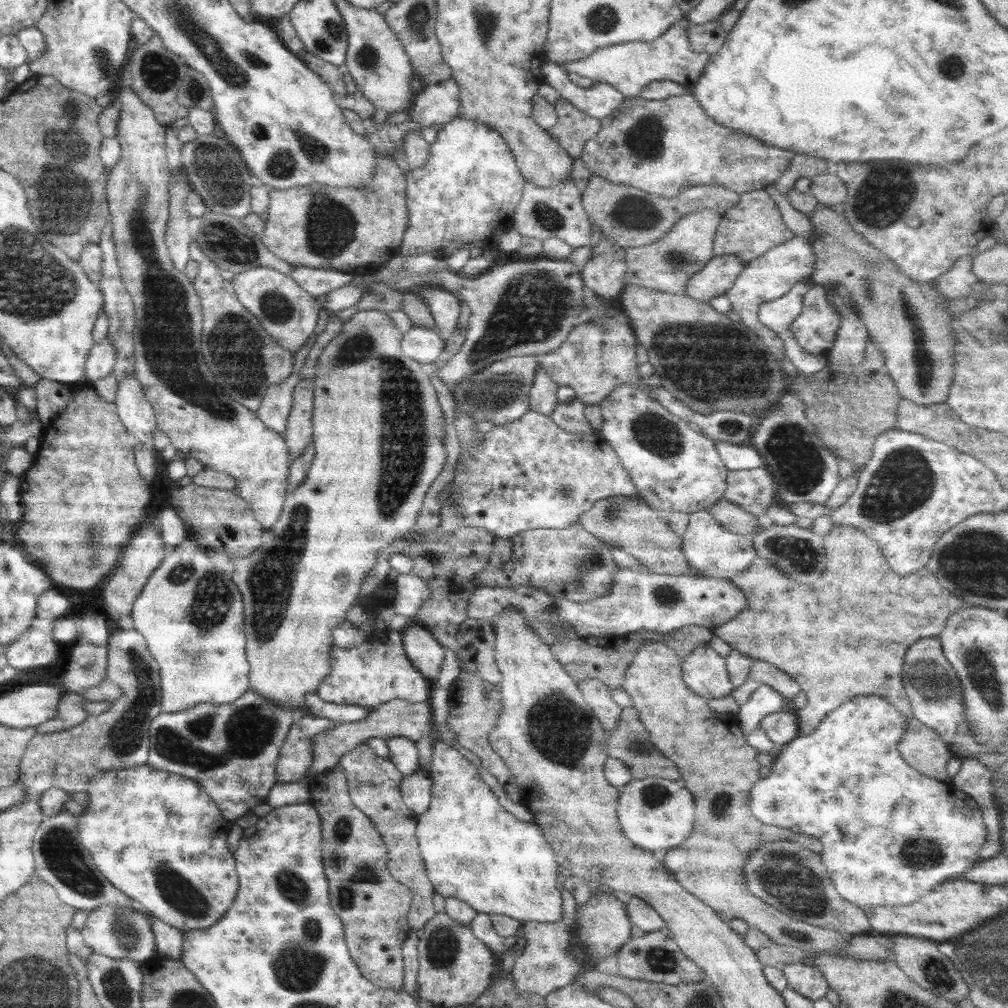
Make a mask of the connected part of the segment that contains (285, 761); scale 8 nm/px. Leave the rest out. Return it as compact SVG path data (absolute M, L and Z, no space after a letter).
M311 714L296 717L280 749L276 767L277 783L304 779L313 761L313 736L336 724L335 721Z

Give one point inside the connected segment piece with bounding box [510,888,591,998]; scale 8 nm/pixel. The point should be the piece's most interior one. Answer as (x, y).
(546, 963)

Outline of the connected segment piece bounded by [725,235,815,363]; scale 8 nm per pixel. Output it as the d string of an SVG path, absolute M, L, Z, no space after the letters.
M794 235L792 238L785 240L782 244L777 244L762 256L758 256L746 264L743 271L737 276L732 288L725 291L725 295L731 303L732 311L739 314L742 319L741 324L744 324L748 330L758 335L758 338L768 346L768 350L779 363L785 358L785 348L782 339L771 328L760 322L759 306L762 303L784 296L794 284L810 278L813 273L814 261L815 256L808 240L803 236Z

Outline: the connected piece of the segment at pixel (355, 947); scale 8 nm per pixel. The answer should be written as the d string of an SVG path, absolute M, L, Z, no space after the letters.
M333 766L313 777L308 803L321 820L322 862L330 882L330 906L340 917L345 941L360 974L378 988L403 988L402 943L412 932L407 919L411 892L387 869L387 848L372 821L352 803L346 771Z

